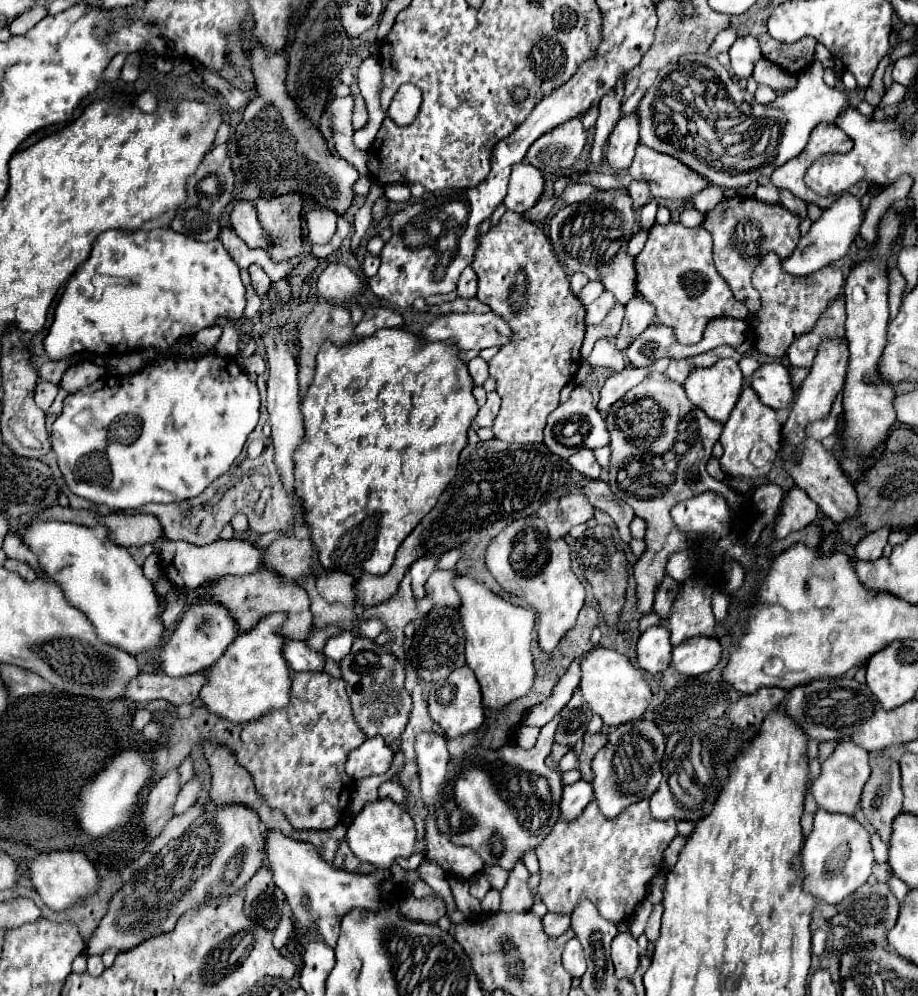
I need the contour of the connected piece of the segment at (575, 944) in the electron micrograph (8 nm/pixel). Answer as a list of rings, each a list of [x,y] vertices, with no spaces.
[[[577,938],[569,940],[569,944],[563,950],[563,966],[571,976],[585,974],[585,956],[583,956],[583,948]]]

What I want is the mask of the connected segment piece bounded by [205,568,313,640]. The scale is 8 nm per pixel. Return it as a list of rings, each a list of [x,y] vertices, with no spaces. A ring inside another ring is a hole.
[[[259,568],[253,574],[245,576],[225,576],[219,582],[205,588],[205,596],[213,598],[221,606],[229,610],[235,624],[241,630],[249,630],[259,618],[271,614],[271,612],[285,612],[287,620],[279,628],[279,634],[285,638],[297,638],[307,640],[313,630],[313,616],[309,610],[309,596],[299,584],[279,584],[279,576],[273,576],[267,568]]]

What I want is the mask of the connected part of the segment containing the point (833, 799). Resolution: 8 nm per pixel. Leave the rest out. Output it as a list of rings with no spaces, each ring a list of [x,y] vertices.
[[[839,742],[835,752],[821,764],[821,774],[811,784],[811,794],[815,796],[819,808],[829,808],[831,812],[853,814],[859,808],[861,792],[863,792],[863,786],[869,780],[869,776],[871,776],[871,768],[869,768],[867,752],[863,748],[859,748],[857,744]]]

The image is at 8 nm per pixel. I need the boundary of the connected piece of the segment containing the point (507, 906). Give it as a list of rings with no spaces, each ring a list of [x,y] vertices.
[[[519,860],[513,870],[509,872],[509,880],[505,884],[505,888],[501,890],[501,910],[503,912],[527,912],[533,906],[533,894],[529,890],[529,872],[523,864],[523,860]]]

